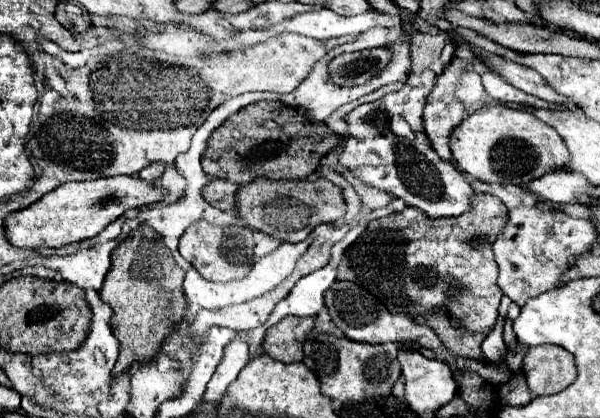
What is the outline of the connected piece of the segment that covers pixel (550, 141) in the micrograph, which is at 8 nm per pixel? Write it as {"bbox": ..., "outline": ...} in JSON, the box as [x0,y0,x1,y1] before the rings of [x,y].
{"bbox":[450,105,568,185],"outline":[[[486,105],[466,117],[450,137],[450,151],[460,171],[484,183],[524,185],[542,177],[548,169],[562,169],[568,149],[560,135],[532,113],[516,111],[506,105]]]}

